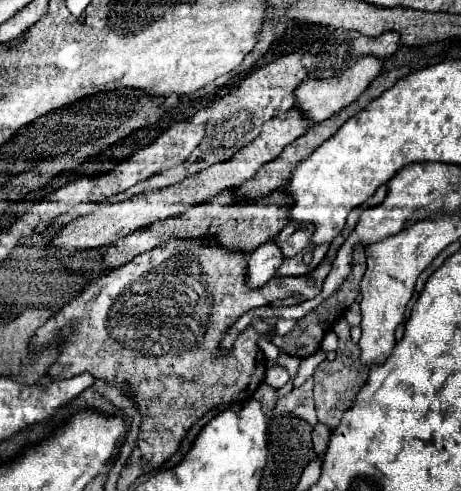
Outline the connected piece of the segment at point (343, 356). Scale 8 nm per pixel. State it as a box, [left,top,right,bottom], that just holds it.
[312,318,368,430]

